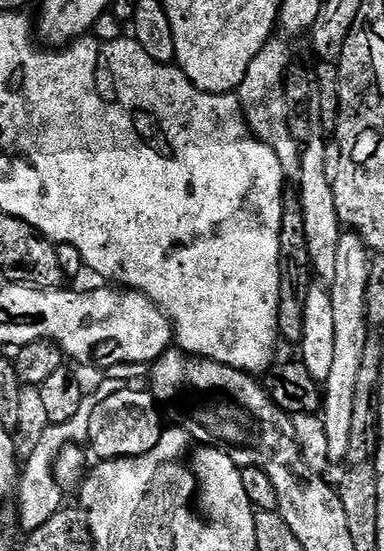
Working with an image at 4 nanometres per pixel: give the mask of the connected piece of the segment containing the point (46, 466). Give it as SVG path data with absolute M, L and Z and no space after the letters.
M107 378L97 390L86 393L81 402L81 409L77 410L76 417L67 422L50 424L43 435L31 457L24 459L23 467L16 487L16 501L19 500L19 524L25 534L45 526L54 514L63 507L64 489L58 484L55 475L55 458L69 444L84 445L88 441L90 419L93 418L93 410L105 402L113 394L125 391L129 386L128 381L121 378Z

